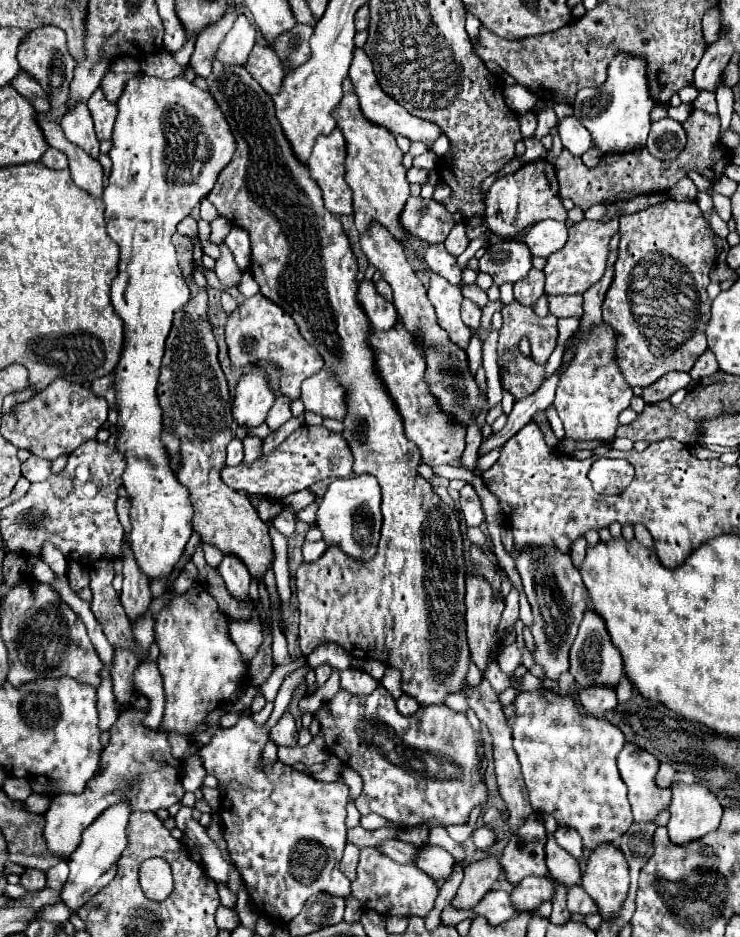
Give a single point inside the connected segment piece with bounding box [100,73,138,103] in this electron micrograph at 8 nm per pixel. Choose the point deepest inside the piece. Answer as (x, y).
(113, 84)

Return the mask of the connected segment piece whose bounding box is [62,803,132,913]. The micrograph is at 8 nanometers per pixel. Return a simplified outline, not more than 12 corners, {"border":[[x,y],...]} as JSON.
{"border":[[128,803],[108,807],[68,861],[62,901],[76,913],[114,879]]}

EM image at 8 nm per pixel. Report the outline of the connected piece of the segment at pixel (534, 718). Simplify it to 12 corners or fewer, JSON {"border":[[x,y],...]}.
{"border":[[570,695],[516,697],[532,809],[618,845],[622,731]]}

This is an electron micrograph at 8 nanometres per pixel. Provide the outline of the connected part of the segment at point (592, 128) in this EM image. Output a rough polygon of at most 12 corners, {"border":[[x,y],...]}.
{"border":[[616,55],[574,117],[602,153],[646,147],[646,61]]}

